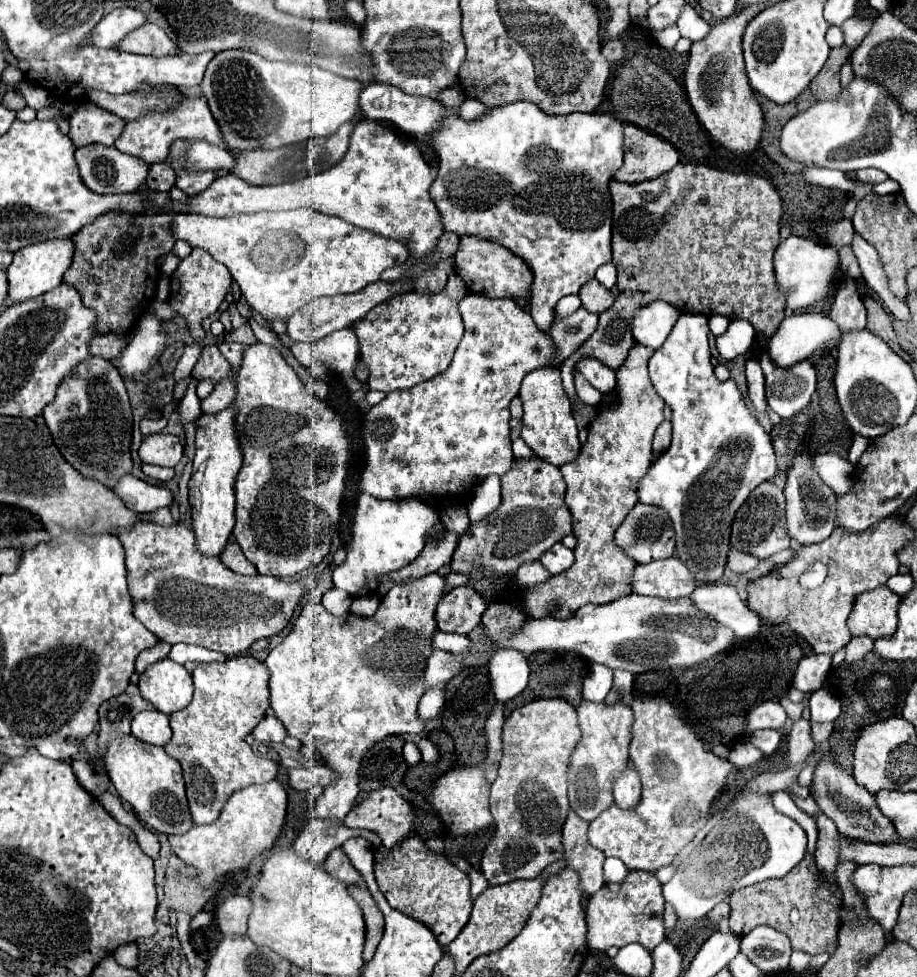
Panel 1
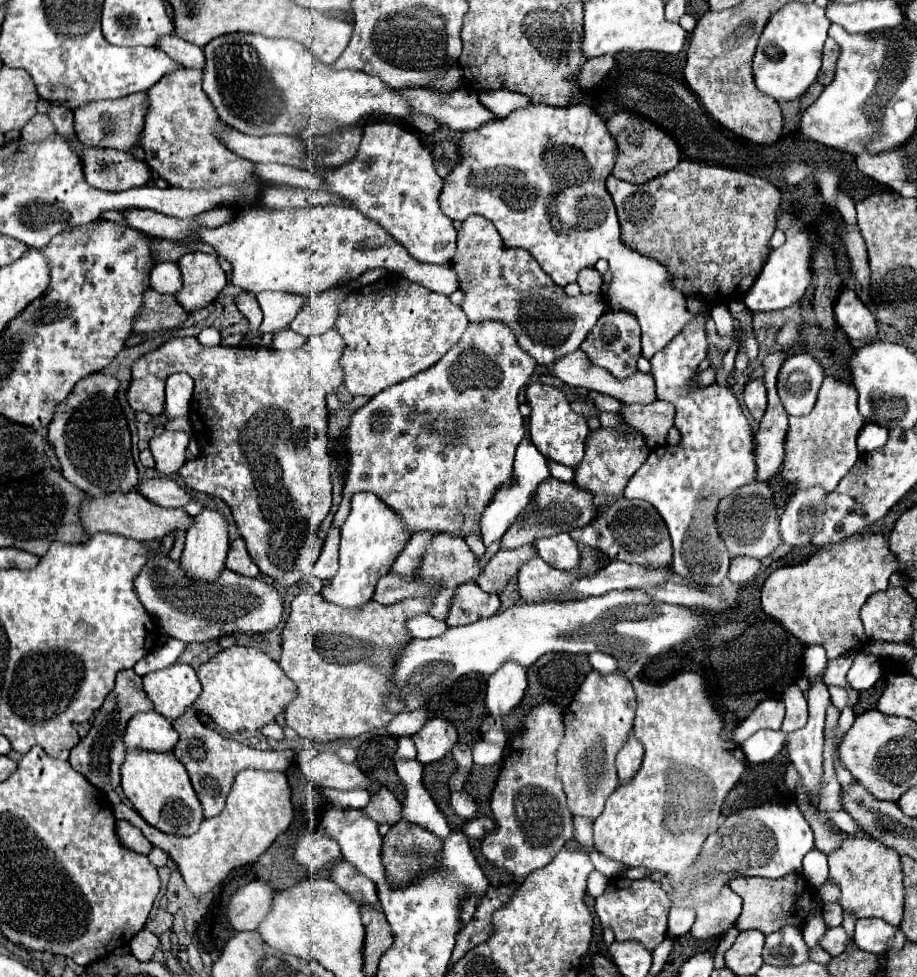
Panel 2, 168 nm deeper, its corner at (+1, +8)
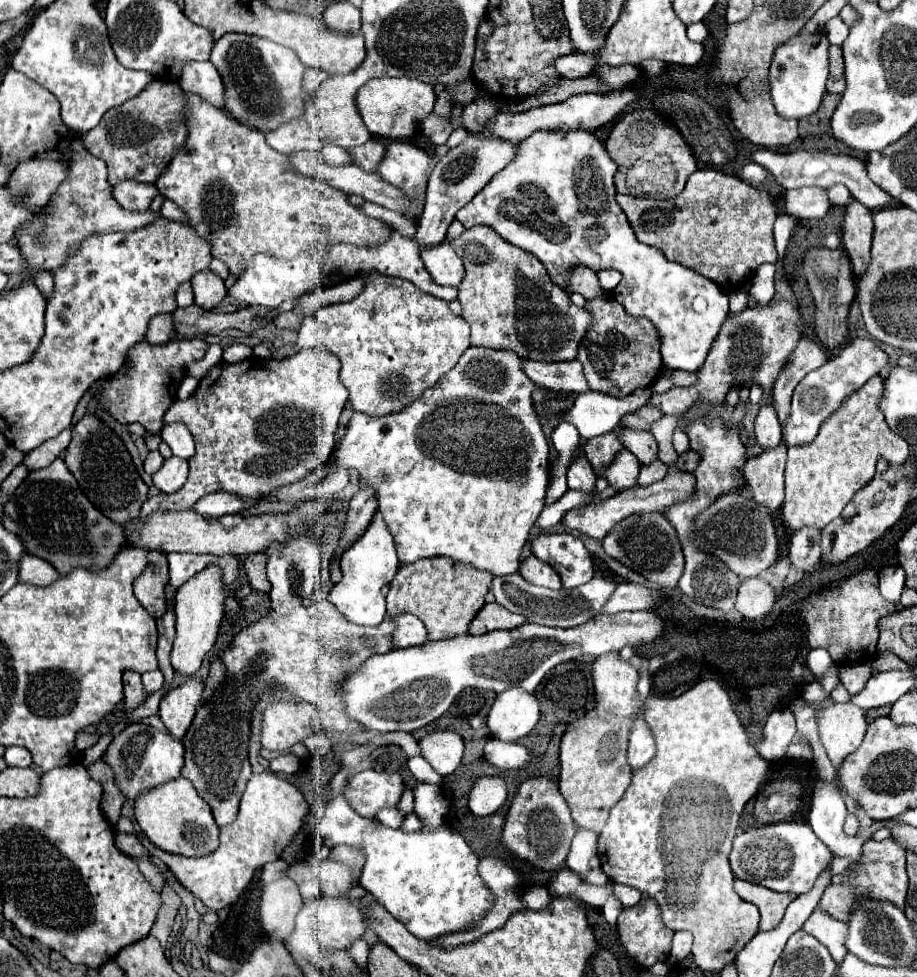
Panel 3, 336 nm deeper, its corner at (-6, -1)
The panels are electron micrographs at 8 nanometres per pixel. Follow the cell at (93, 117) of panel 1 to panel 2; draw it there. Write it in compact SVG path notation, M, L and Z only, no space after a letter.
M144 92L122 96L116 100L90 102L74 112L74 130L82 144L98 148L114 148L132 152L140 146L140 132L144 130Z

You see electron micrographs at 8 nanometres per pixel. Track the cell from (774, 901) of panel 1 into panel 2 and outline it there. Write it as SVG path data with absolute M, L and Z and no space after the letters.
M788 874L788 876L778 878L778 880L734 878L728 884L744 900L744 908L742 908L742 914L736 922L736 928L738 930L756 928L756 930L766 932L766 934L772 934L788 924L802 926L810 916L810 900L814 900L814 896L816 896L814 888L806 882L806 878L798 876L798 874Z

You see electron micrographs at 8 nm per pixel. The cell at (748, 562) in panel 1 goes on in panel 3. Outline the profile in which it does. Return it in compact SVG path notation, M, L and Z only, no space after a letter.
M747 577L739 585L735 609L749 621L759 621L767 617L775 603L773 587L761 577Z

